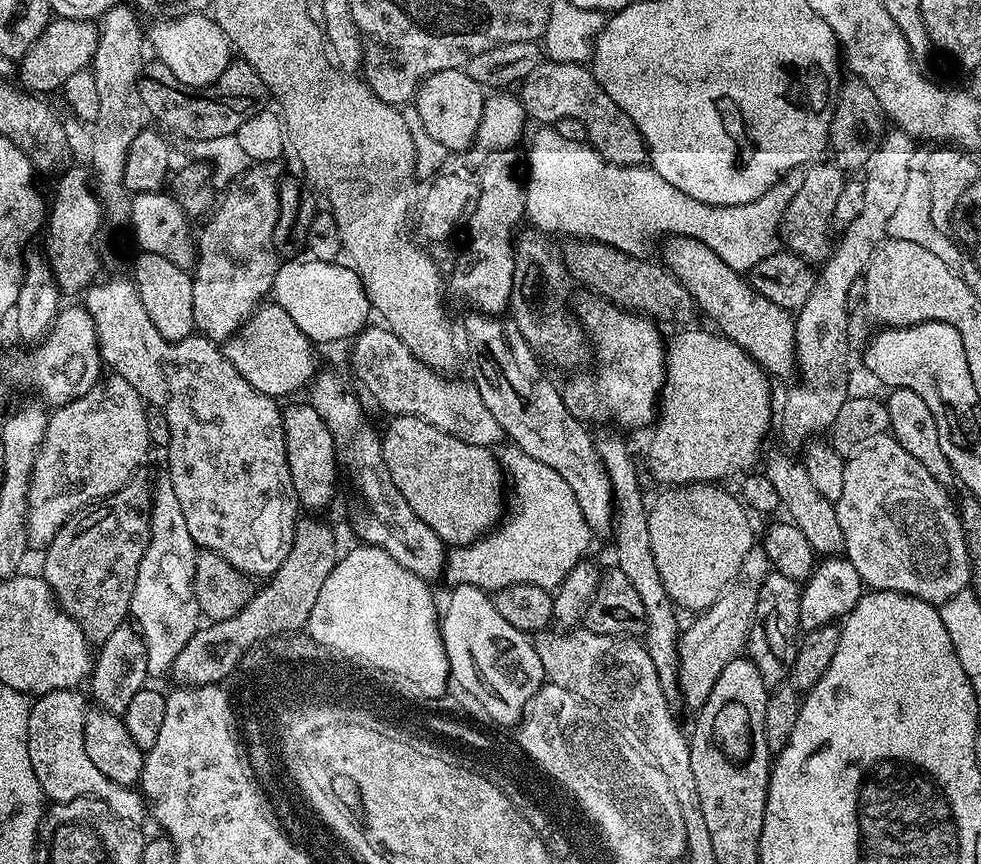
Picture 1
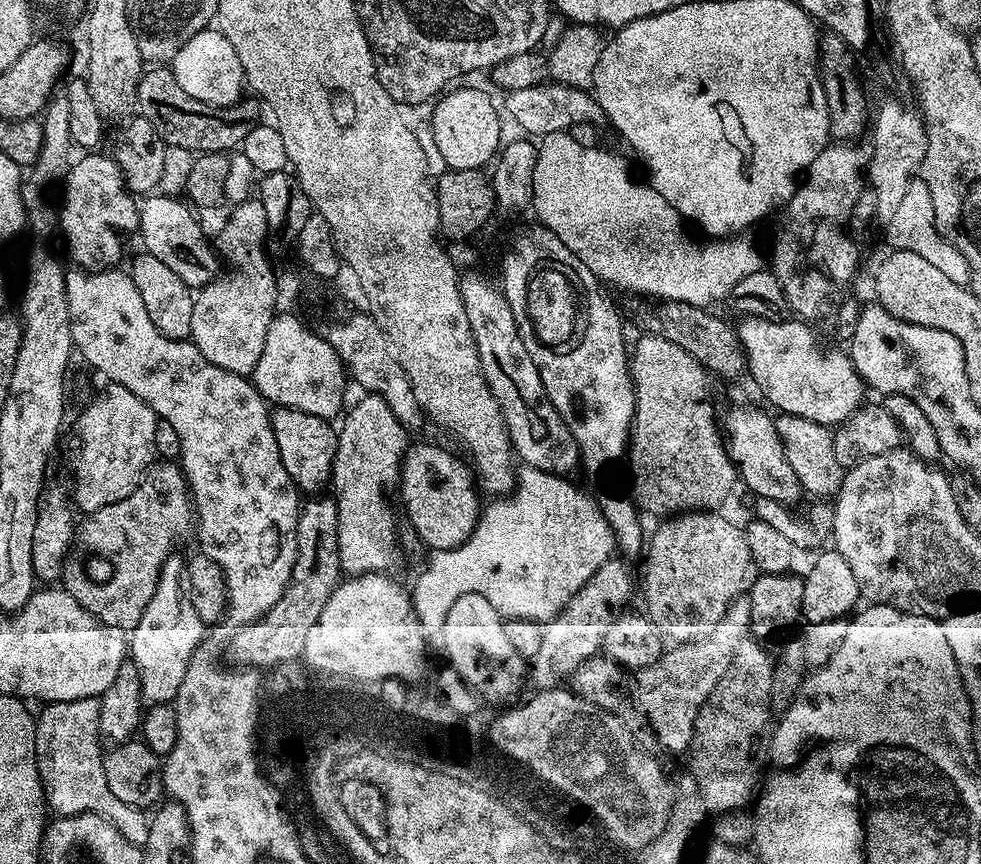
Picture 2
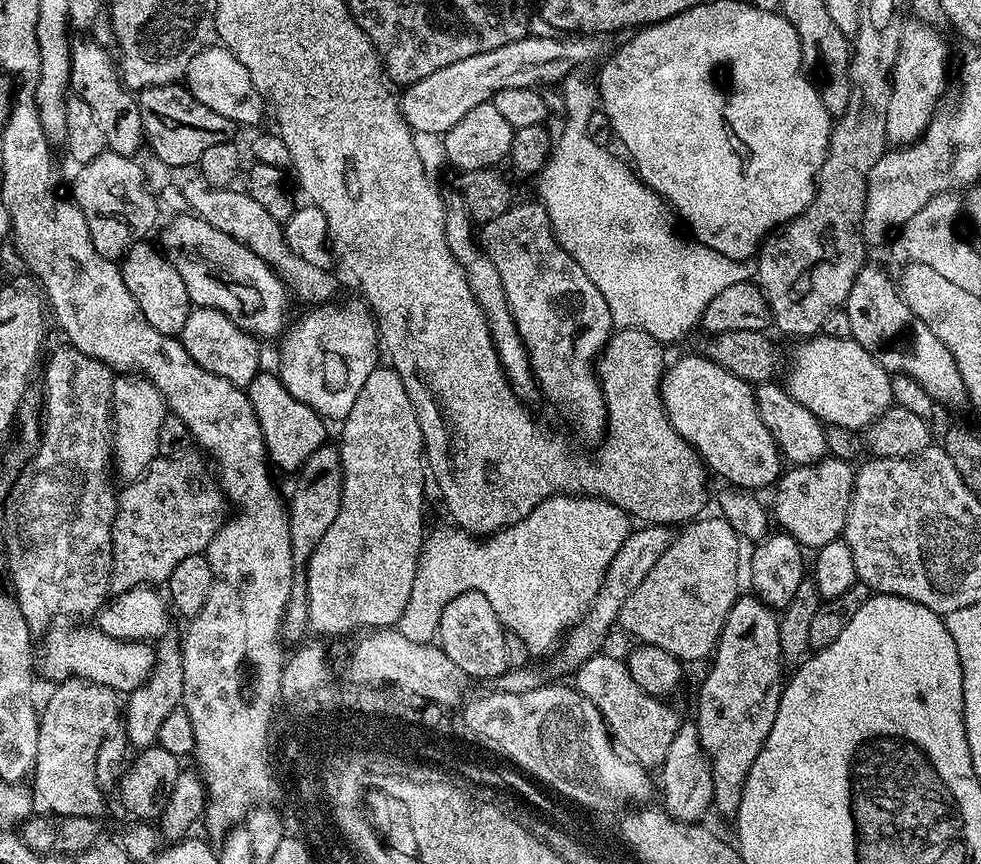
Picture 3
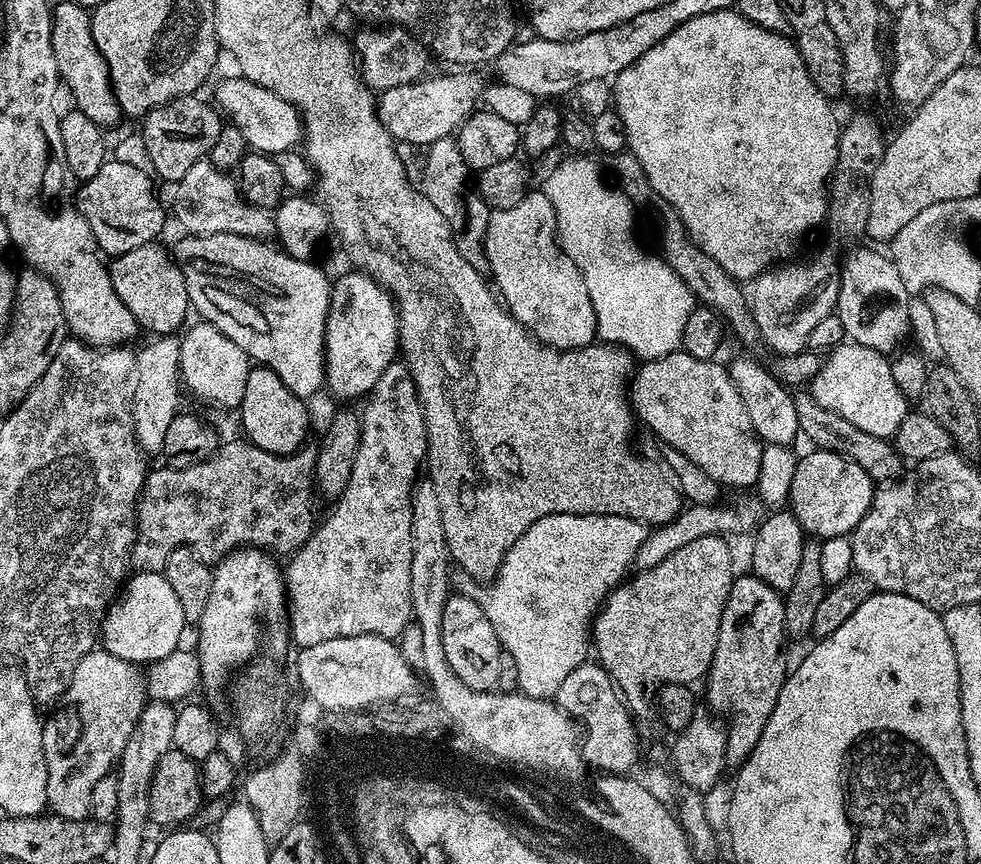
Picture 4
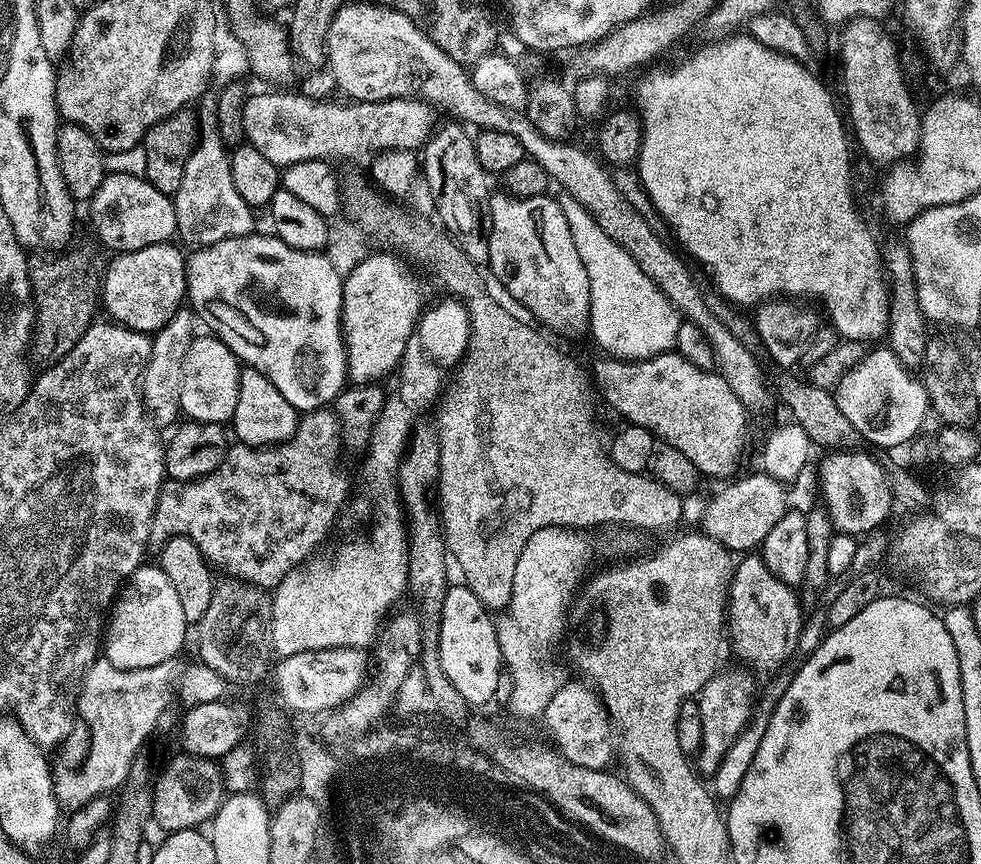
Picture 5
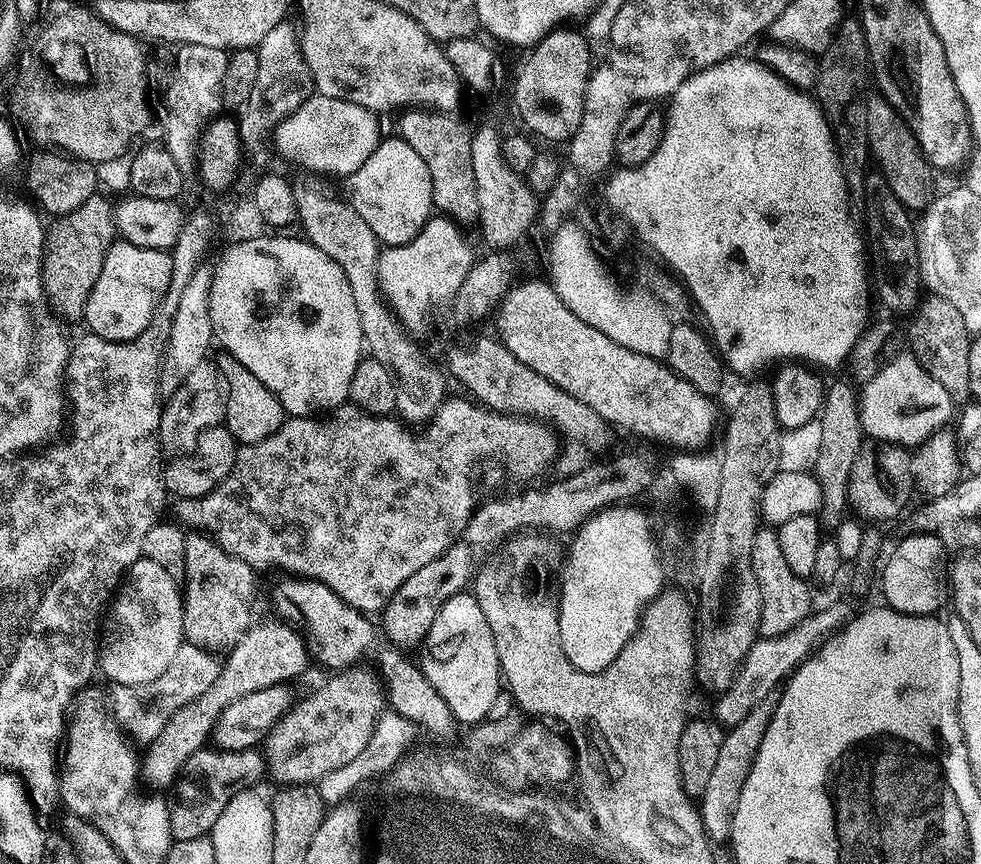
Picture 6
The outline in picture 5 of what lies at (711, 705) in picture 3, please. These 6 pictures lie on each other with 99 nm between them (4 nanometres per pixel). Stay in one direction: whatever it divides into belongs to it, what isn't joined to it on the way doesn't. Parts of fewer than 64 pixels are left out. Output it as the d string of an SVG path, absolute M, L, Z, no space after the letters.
M744 554L735 561L732 569L732 583L727 591L727 624L726 636L732 639L732 648L742 656L745 663L751 664L755 669L768 668L776 670L793 659L798 646L798 634L804 625L805 609L800 609L800 600L796 597L797 589L793 585L782 582L770 570L764 561L763 555Z

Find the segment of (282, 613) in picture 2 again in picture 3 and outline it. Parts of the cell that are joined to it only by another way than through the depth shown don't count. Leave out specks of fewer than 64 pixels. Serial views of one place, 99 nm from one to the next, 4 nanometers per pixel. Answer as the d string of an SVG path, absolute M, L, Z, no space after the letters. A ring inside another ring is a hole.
M325 442L304 464L302 471L295 477L296 489L292 492L292 501L287 501L288 529L292 539L292 589L288 599L288 609L284 611L282 636L285 641L300 640L308 626L308 570L305 565L316 553L318 542L322 534L338 518L340 509L340 495L342 494L342 478L344 471L340 465L340 450L335 443ZM301 475L301 476L300 476ZM300 476L300 477L299 477Z

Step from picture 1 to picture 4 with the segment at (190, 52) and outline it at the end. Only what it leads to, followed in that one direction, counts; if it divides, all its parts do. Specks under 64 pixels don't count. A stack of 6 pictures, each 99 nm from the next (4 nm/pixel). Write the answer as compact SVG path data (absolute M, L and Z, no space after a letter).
M241 75L229 76L220 82L216 88L215 107L227 117L232 126L242 132L249 149L275 154L293 151L301 143L302 117L294 105L278 98L278 94L245 80Z

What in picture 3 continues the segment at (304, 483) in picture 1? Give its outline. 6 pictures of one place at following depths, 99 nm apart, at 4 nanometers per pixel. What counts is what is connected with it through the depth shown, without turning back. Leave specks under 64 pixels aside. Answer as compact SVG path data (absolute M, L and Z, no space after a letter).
M261 370L248 383L246 389L250 398L250 406L254 406L254 414L258 418L258 426L262 426L262 438L266 442L269 461L286 471L295 473L303 469L304 464L329 439L326 421L319 416L306 402L298 402L286 386L282 386L279 375L275 371Z

